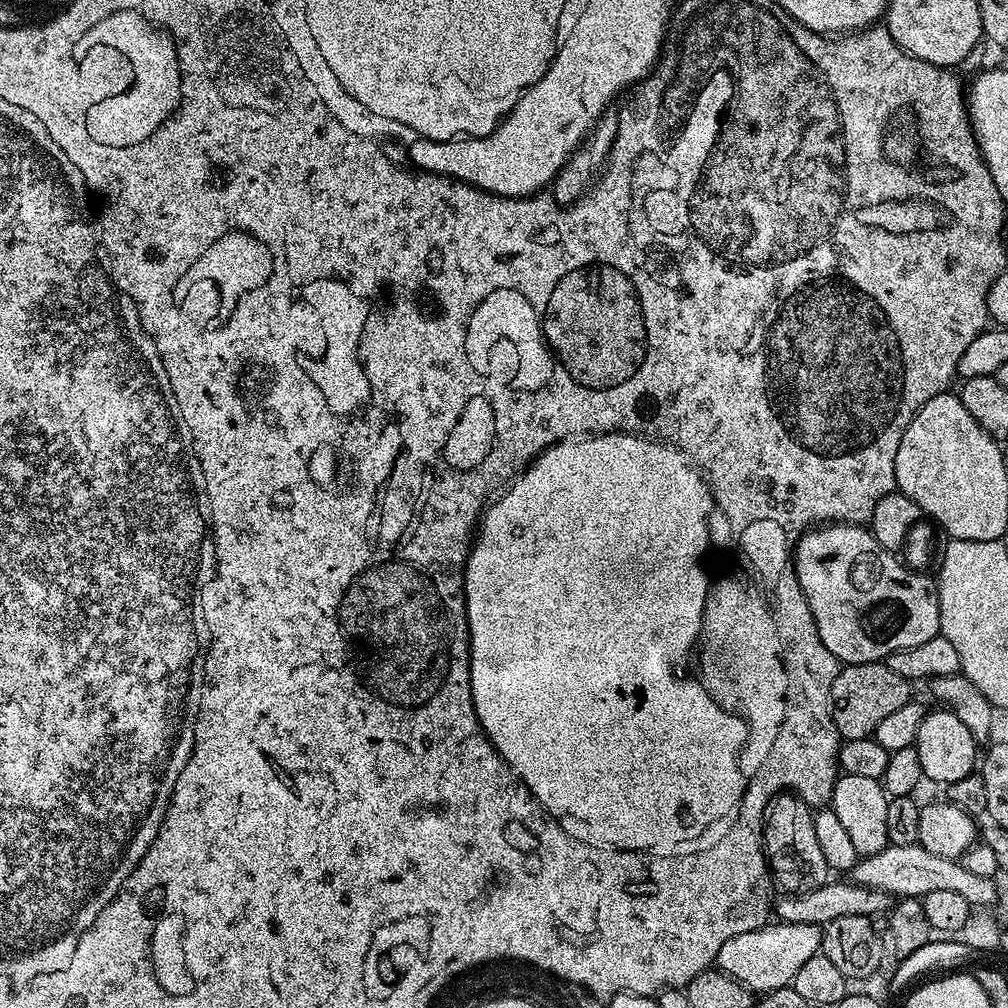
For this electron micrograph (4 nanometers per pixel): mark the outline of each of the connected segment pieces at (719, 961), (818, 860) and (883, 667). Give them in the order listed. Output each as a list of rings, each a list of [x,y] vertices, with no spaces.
[[[769,922],[758,930],[734,934],[734,938],[730,938],[730,942],[725,942],[722,950],[718,950],[715,967],[744,984],[753,994],[777,992],[779,988],[791,985],[794,974],[798,974],[807,960],[821,955],[823,937],[824,929],[818,924]]]
[[[795,794],[774,796],[768,805],[764,822],[764,855],[768,857],[775,887],[781,893],[797,896],[818,890],[818,886],[829,883],[830,869],[818,846],[813,815],[808,803]]]
[[[886,662],[845,664],[830,686],[828,701],[832,703],[834,726],[844,740],[867,740],[875,737],[878,725],[890,713],[913,699],[913,685],[902,674],[894,674]]]

